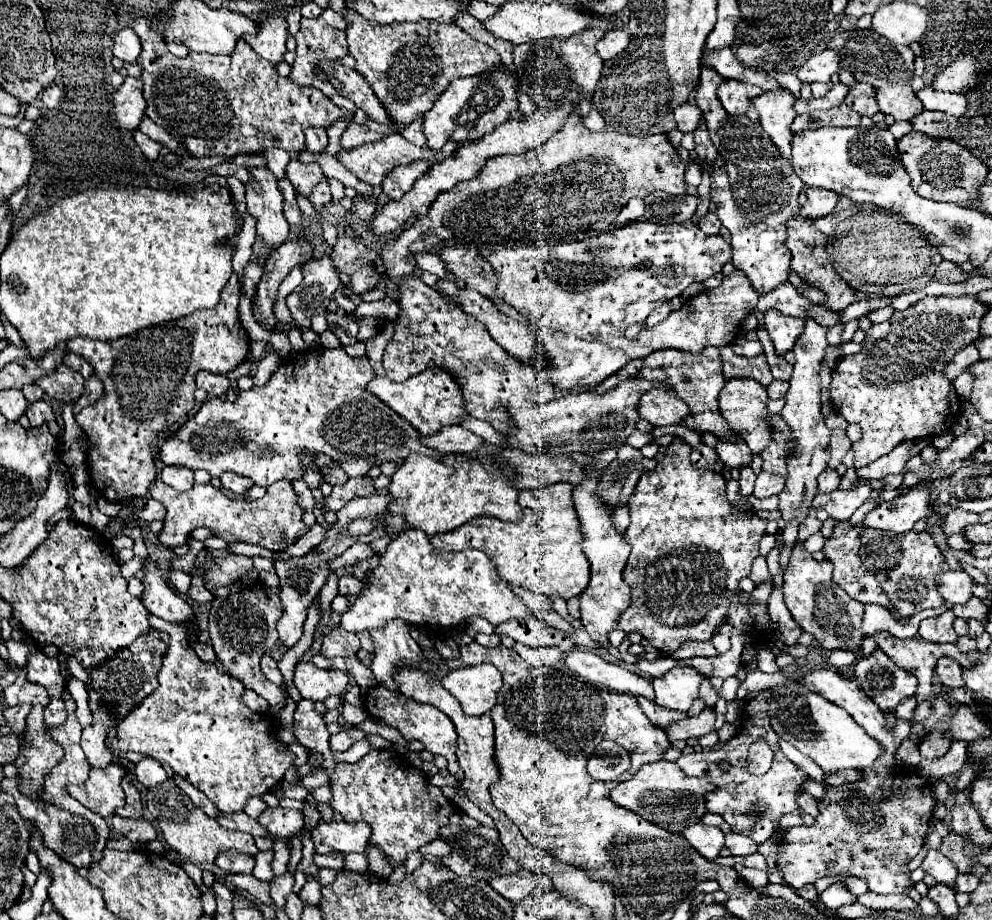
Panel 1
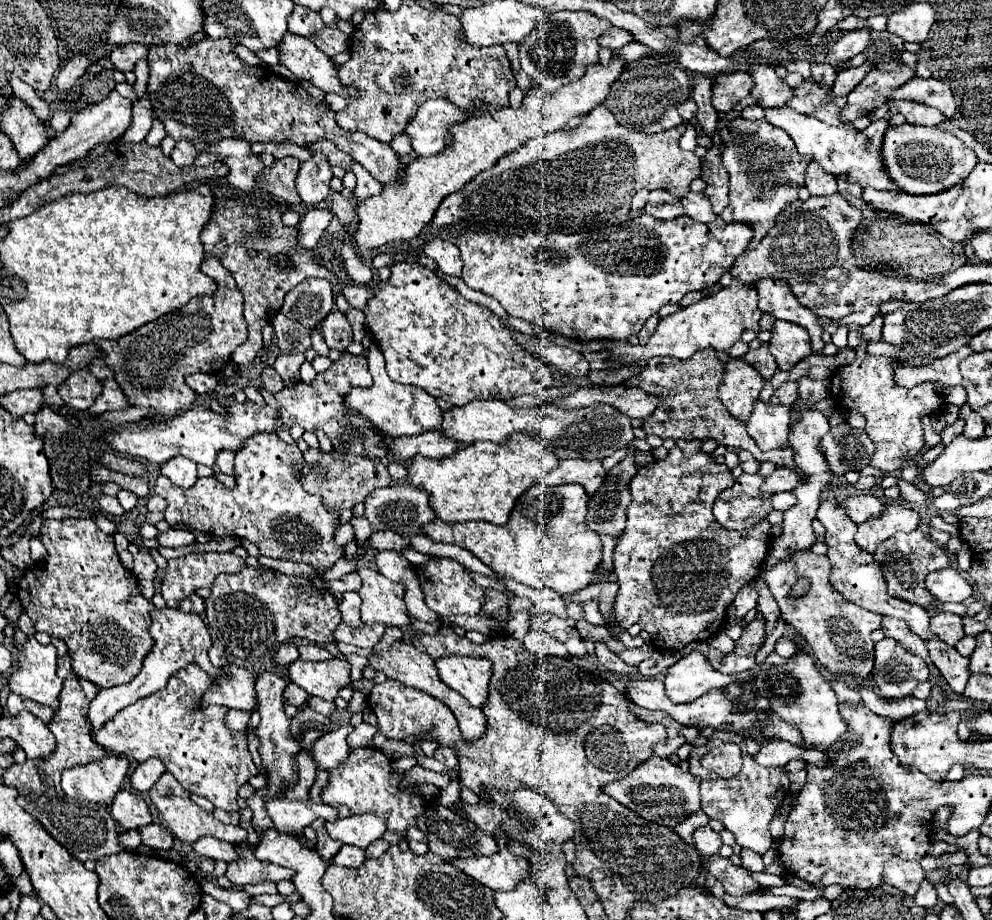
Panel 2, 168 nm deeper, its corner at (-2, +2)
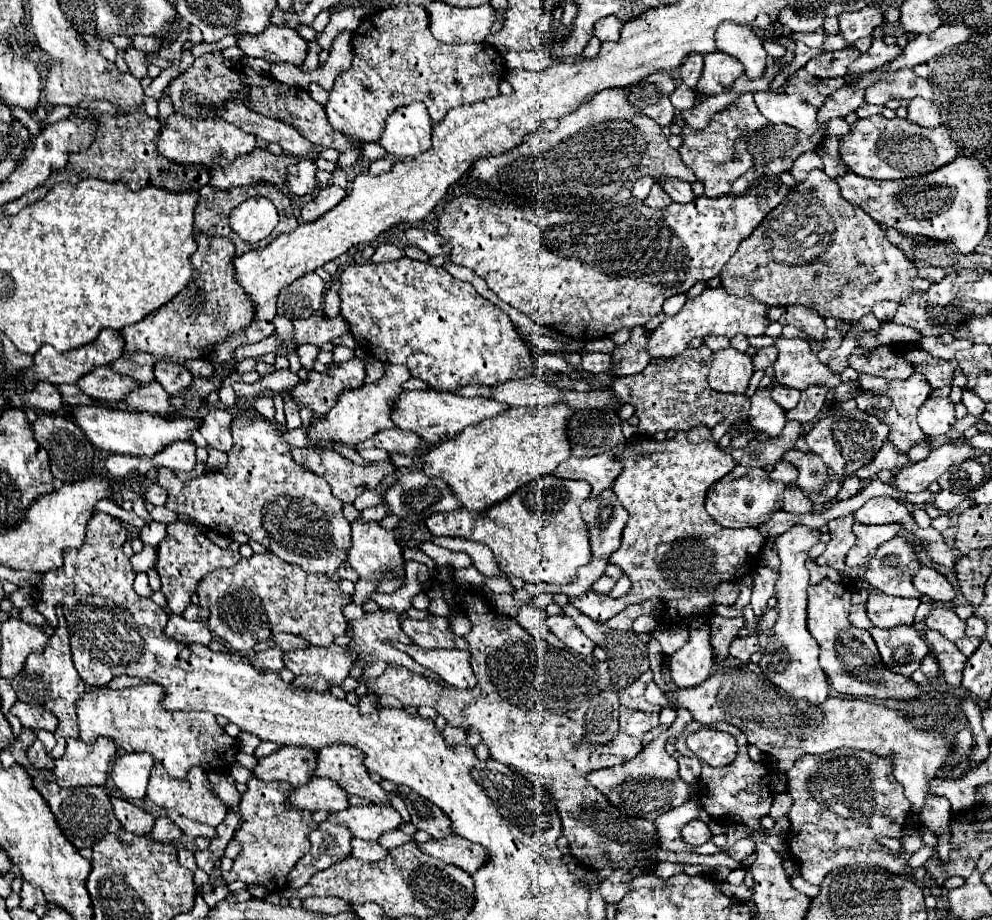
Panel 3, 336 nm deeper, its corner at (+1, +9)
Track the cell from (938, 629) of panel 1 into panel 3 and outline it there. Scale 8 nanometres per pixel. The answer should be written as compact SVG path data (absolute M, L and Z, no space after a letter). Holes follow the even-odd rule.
M948 607L932 609L930 615L926 617L924 625L926 625L926 629L936 629L950 641L960 639L964 635L964 627L966 627L966 623L962 619L958 619L958 615Z

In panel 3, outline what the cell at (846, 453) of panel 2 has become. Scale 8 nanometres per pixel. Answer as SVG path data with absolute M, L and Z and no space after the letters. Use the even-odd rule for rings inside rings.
M860 409L830 411L826 419L818 421L816 427L810 429L810 433L806 435L806 443L812 453L822 457L824 465L832 469L834 475L848 477L876 457L876 451L884 445L886 435L888 435L888 425L878 421L878 417L874 417L868 411Z

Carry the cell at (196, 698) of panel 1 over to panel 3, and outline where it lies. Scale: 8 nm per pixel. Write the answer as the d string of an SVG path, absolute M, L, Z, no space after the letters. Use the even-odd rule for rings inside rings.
M146 683L146 685L126 687L126 689L106 689L106 687L100 687L94 691L88 689L84 697L78 699L78 705L76 705L78 723L80 723L80 739L84 743L94 743L100 735L104 735L114 739L114 743L122 747L124 751L146 751L154 757L156 763L164 765L166 771L178 779L184 779L194 765L200 765L204 771L210 771L210 769L226 769L232 763L236 763L236 753L238 753L236 739L224 733L224 729L216 723L214 715L166 711L160 705L162 697L164 697L164 691L156 683Z

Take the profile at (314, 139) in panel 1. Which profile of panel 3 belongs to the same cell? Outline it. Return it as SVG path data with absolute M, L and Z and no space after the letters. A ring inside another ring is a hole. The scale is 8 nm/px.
M298 159L296 163L286 167L286 187L290 193L302 197L312 193L318 187L318 181L314 177L316 165L310 159Z

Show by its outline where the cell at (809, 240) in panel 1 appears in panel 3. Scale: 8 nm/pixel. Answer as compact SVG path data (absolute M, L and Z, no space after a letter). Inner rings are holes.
M814 169L806 181L798 183L790 195L768 213L750 237L746 237L730 261L720 273L720 285L738 297L754 295L764 305L804 305L816 309L820 317L852 319L858 321L870 313L872 305L878 301L904 301L914 291L926 291L930 281L920 279L914 265L908 265L908 257L902 249L892 245L886 231L868 217L862 209L844 201L838 193L838 185L822 169Z

